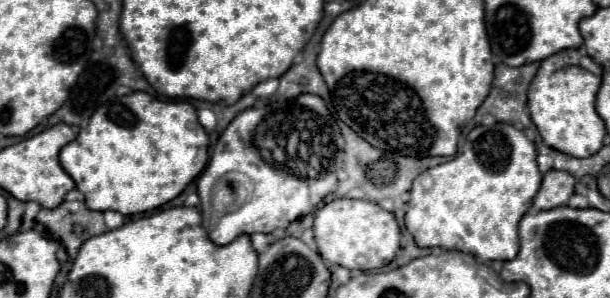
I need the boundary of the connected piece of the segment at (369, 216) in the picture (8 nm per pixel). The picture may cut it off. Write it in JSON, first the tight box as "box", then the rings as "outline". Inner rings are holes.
{"box":[313,199,401,271],"outline":[[[335,199],[325,203],[315,213],[313,229],[317,249],[327,263],[359,271],[371,271],[389,265],[399,249],[401,237],[393,213],[381,209],[377,203],[357,199]]]}

